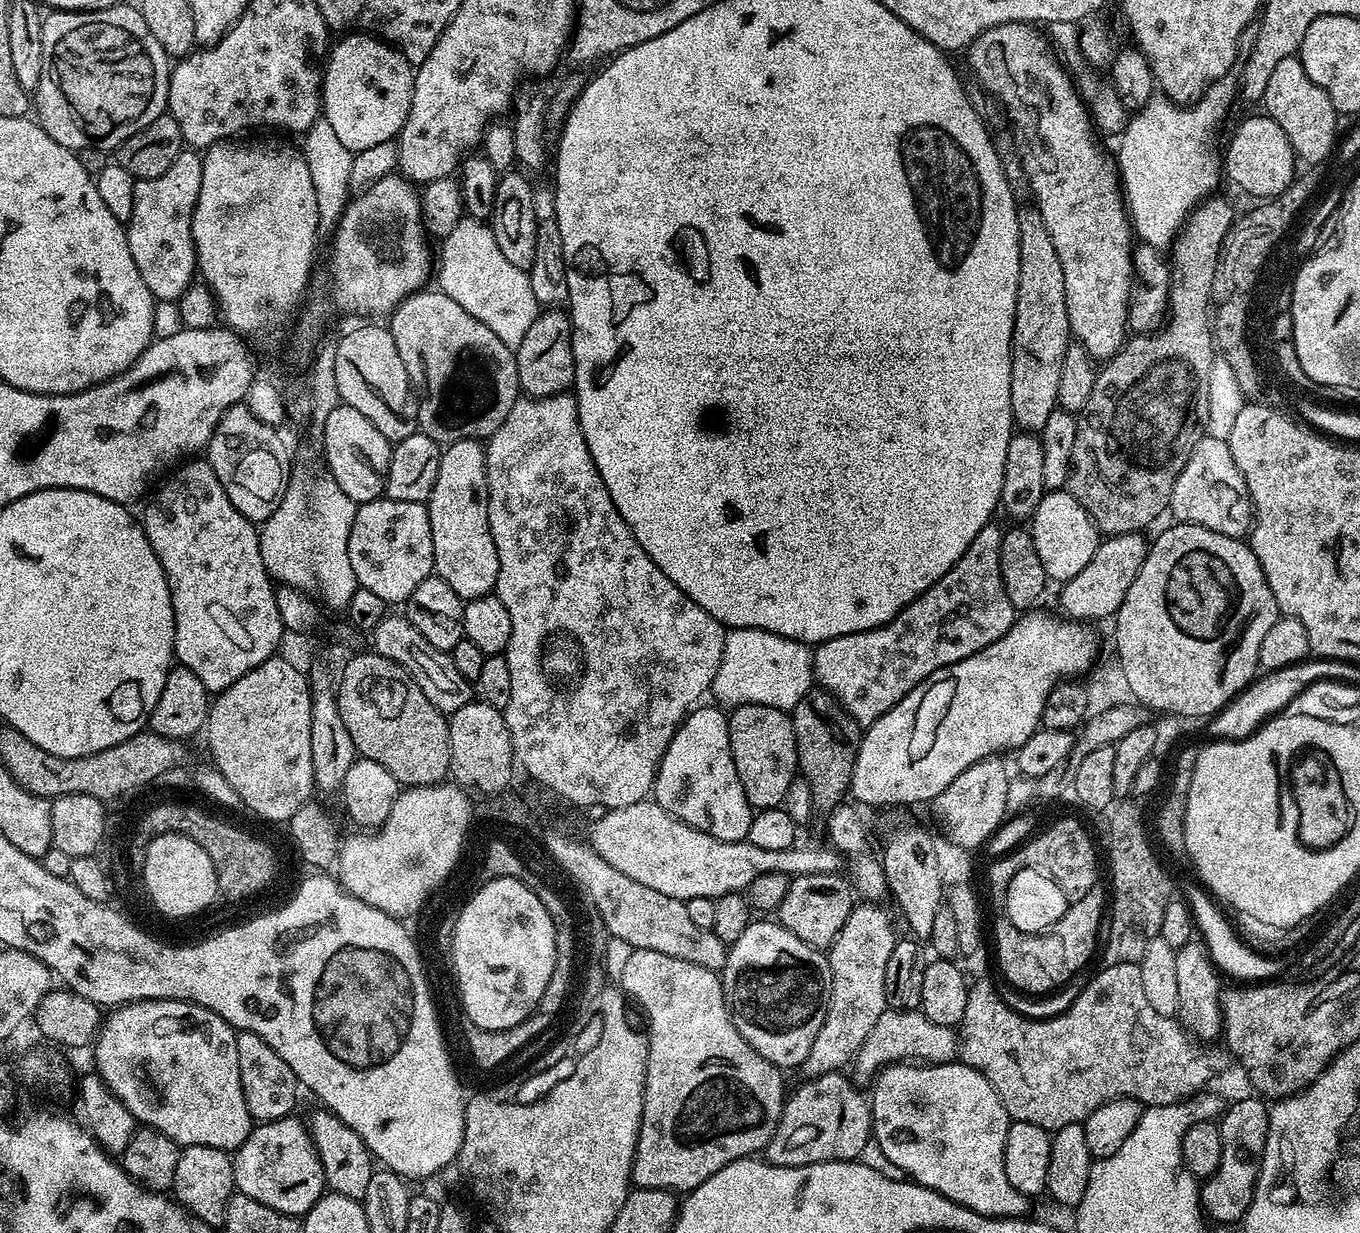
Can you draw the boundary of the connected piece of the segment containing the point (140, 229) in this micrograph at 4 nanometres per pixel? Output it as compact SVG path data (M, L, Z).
M185 150L159 178L137 180L134 186L134 210L126 222L130 254L134 254L134 266L142 274L142 282L150 286L150 294L157 300L179 301L181 295L197 279L196 247L192 237L192 215L198 202L198 190L202 186L203 159L195 151Z

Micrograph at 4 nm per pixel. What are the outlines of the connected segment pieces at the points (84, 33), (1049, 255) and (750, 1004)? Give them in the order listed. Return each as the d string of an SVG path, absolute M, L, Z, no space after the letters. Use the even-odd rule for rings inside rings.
M109 6L99 12L52 10L43 17L42 78L34 93L34 112L41 128L62 146L73 150L114 150L138 130L165 115L168 106L170 57L150 32L139 7Z
M1022 174L1016 176L1010 182L1012 196L1021 203L1016 211L1019 222L1019 278L1015 324L1012 331L1010 402L1013 423L1023 431L1039 432L1057 407L1062 362L1072 335L1069 330L1069 316L1066 314L1065 275L1062 272L1061 259L1058 258L1053 239L1050 238L1046 224L1042 221L1041 212L1033 203L1028 202L1032 195L1028 180Z
M768 918L749 922L746 930L742 930L742 938L730 945L728 957L724 963L722 983L724 1001L728 1003L728 1013L737 1030L766 1058L781 1070L799 1069L803 1065L806 1054L810 1054L810 1046L814 1046L814 1038L818 1038L818 1030L822 1030L822 1022L828 1009L828 990L832 986L832 968L828 964L827 955L821 949L802 942L790 930L786 930L779 922L772 924Z

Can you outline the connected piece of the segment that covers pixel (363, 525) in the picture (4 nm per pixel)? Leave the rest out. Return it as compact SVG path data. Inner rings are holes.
M381 498L359 505L350 526L348 549L357 585L378 594L389 606L403 605L418 590L418 582L433 575L436 567L427 503Z

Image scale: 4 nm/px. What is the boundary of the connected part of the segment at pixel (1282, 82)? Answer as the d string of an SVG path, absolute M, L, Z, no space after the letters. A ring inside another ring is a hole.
M1299 55L1282 58L1282 62L1274 66L1266 82L1262 107L1271 120L1282 126L1282 134L1286 134L1290 146L1305 165L1322 165L1323 160L1331 154L1332 147L1337 147L1338 113L1334 102L1330 102L1330 94L1326 94L1326 90L1322 90L1322 86L1318 86L1310 74L1306 74L1306 66L1302 66Z

